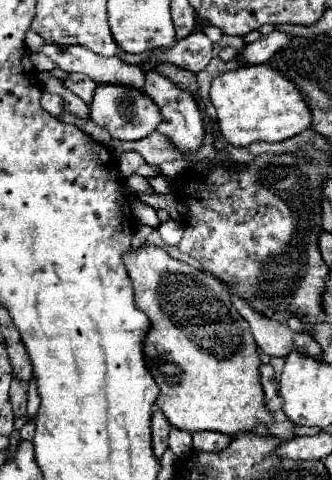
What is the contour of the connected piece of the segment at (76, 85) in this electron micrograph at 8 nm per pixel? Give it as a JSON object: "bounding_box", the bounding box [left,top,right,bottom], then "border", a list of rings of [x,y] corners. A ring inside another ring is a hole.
{"bounding_box":[62,73,96,103],"border":[[[70,73],[62,83],[64,83],[64,87],[68,87],[72,93],[80,95],[86,103],[90,103],[90,99],[92,99],[92,95],[94,95],[94,89],[96,89],[96,83],[94,83],[90,77],[78,75],[78,73]]]}

